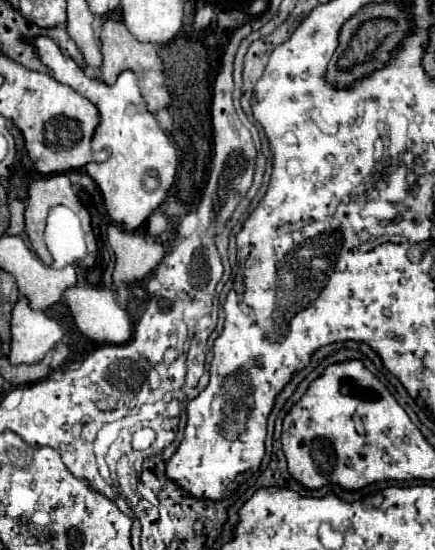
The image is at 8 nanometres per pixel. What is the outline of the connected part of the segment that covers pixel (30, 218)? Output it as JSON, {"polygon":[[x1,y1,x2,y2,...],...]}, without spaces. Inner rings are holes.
{"polygon":[[53,174,53,176,45,176,41,180,33,180,31,186,29,186,29,200,27,200,27,210,25,210,25,230,27,230,27,236,29,236,29,242,33,246,33,250,37,252,37,256,45,262,45,264,53,264,53,258,45,246,45,240,43,240,43,230,45,230,45,224,47,224,47,214,53,206,69,206,77,216,81,216,81,224,85,228,85,234,87,234,87,248,89,248,89,254,87,258,83,260,85,268,91,268,95,264,95,258,97,258,97,244,95,244,95,236,93,236,93,230,91,230,91,218,89,218,89,212,83,208,83,204,79,202,79,198,75,196,73,188,71,188,71,182,65,174]]}

